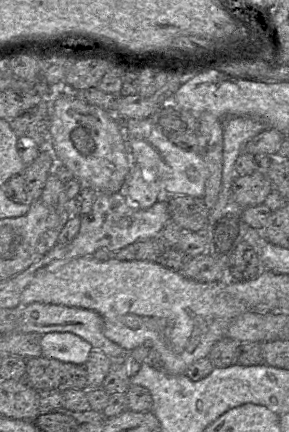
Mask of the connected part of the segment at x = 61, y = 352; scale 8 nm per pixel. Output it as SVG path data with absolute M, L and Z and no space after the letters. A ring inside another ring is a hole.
M51 332L41 335L42 356L64 363L85 365L93 350L86 340L72 333Z

